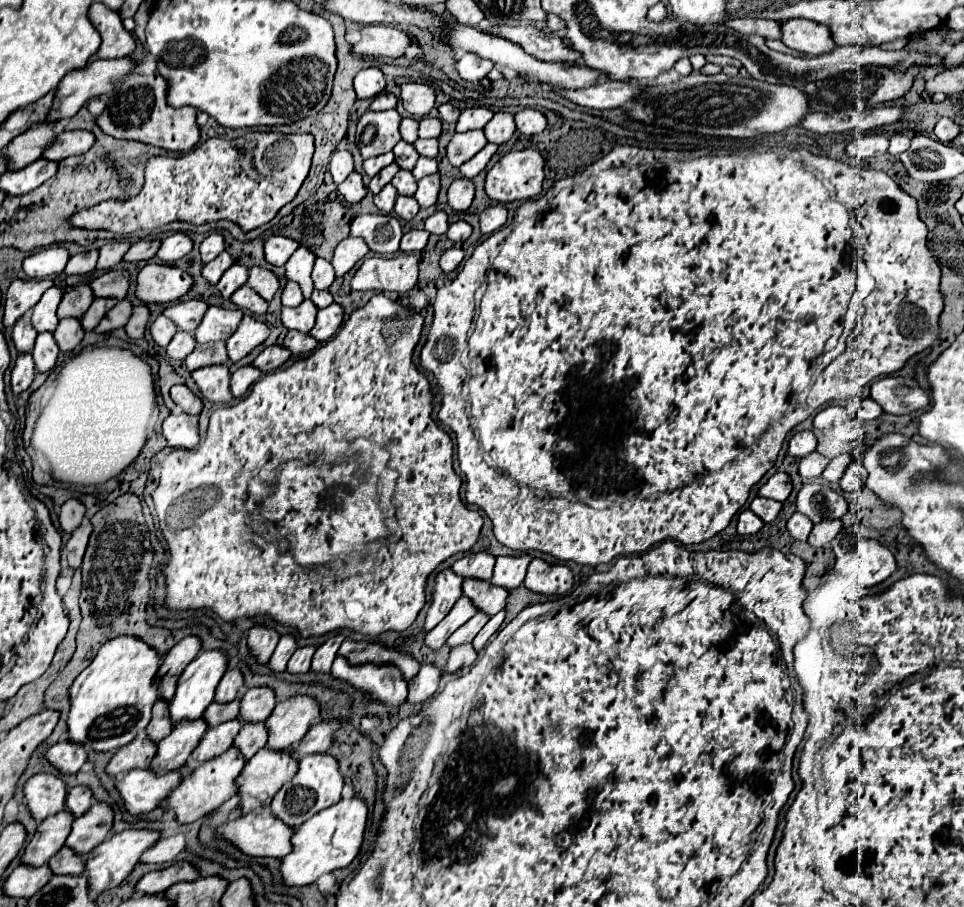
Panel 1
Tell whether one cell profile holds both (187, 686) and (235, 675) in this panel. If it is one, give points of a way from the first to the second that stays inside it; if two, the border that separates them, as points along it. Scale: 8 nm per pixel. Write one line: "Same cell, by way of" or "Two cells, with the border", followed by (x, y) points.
Two cells, with the border (213, 703), (213, 697), (215, 696), (217, 685), (220, 683), (220, 680), (222, 679), (222, 676), (224, 676), (224, 674), (226, 673), (227, 669)

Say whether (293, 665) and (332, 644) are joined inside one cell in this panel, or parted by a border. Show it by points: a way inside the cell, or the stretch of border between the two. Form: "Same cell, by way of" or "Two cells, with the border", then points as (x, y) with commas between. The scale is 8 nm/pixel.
Two cells, with the border (311, 669), (311, 661), (313, 655), (315, 654), (316, 648)

